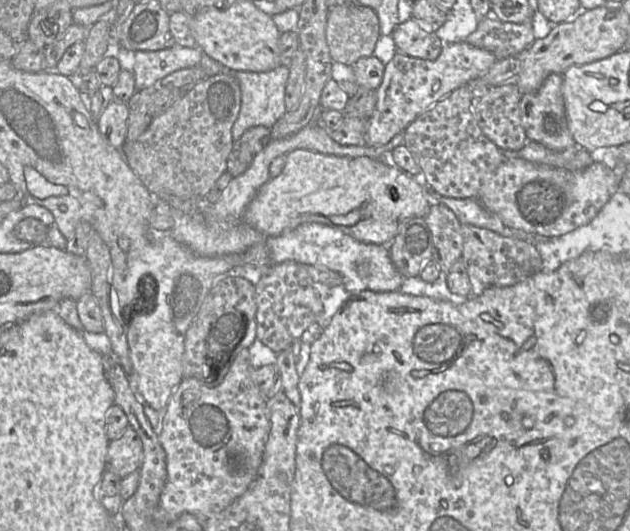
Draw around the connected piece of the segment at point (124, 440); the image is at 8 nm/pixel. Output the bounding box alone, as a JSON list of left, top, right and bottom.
[107,425,142,479]

